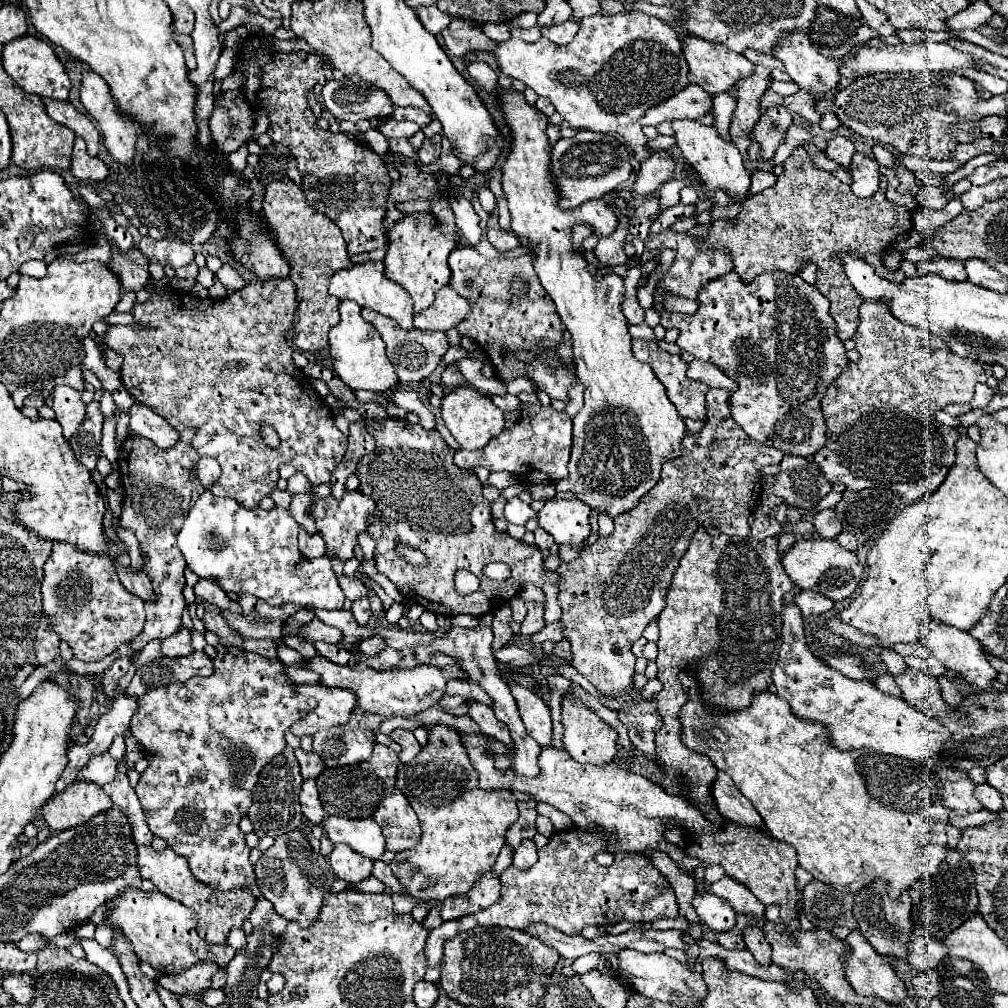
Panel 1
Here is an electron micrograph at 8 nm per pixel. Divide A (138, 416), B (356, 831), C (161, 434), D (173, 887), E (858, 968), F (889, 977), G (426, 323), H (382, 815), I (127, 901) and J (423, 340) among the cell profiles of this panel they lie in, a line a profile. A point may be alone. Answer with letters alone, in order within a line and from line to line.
A C
B
D
E F
G
H
I
J

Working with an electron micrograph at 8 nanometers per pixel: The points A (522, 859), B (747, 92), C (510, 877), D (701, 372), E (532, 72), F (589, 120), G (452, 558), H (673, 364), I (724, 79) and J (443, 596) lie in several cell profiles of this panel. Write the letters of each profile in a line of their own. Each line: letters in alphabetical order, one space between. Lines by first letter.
A
B
C
D
E F
G J
H
I

